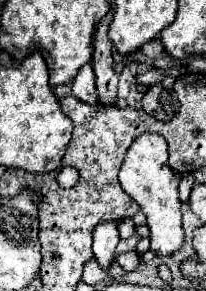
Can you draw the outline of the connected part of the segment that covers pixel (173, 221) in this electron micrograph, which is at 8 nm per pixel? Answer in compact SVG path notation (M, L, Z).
M139 136L131 148L125 154L123 166L119 168L119 184L121 188L141 206L143 214L147 216L147 226L151 230L151 250L157 252L157 256L169 256L175 254L177 250L181 250L183 242L185 242L185 232L181 226L181 202L179 202L179 194L177 194L177 186L181 182L181 174L173 174L173 170L167 164L167 142L163 136Z

